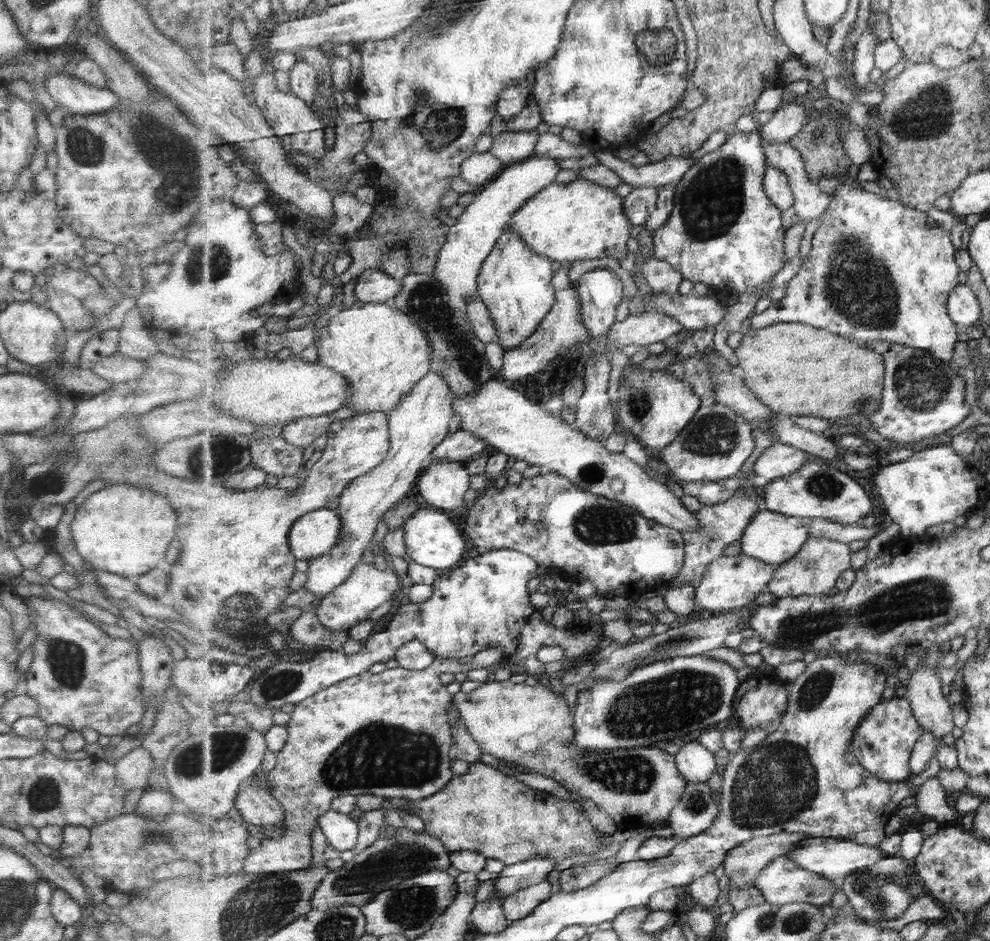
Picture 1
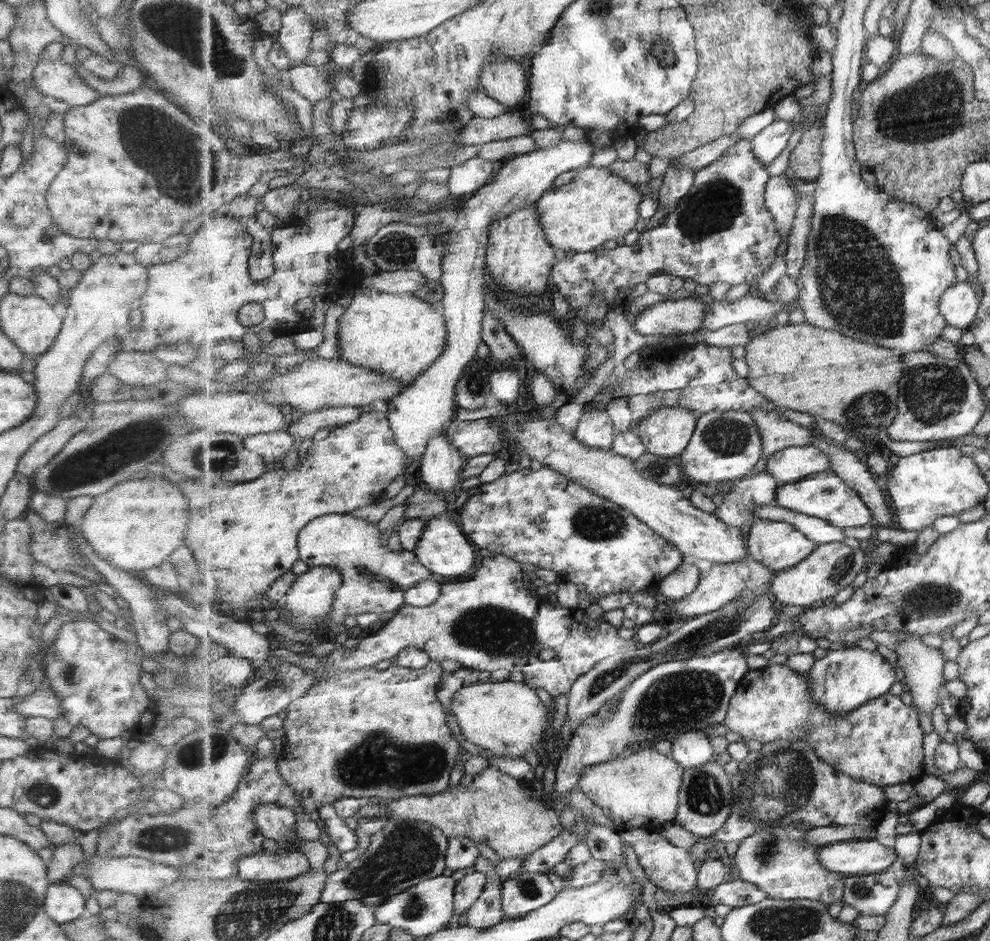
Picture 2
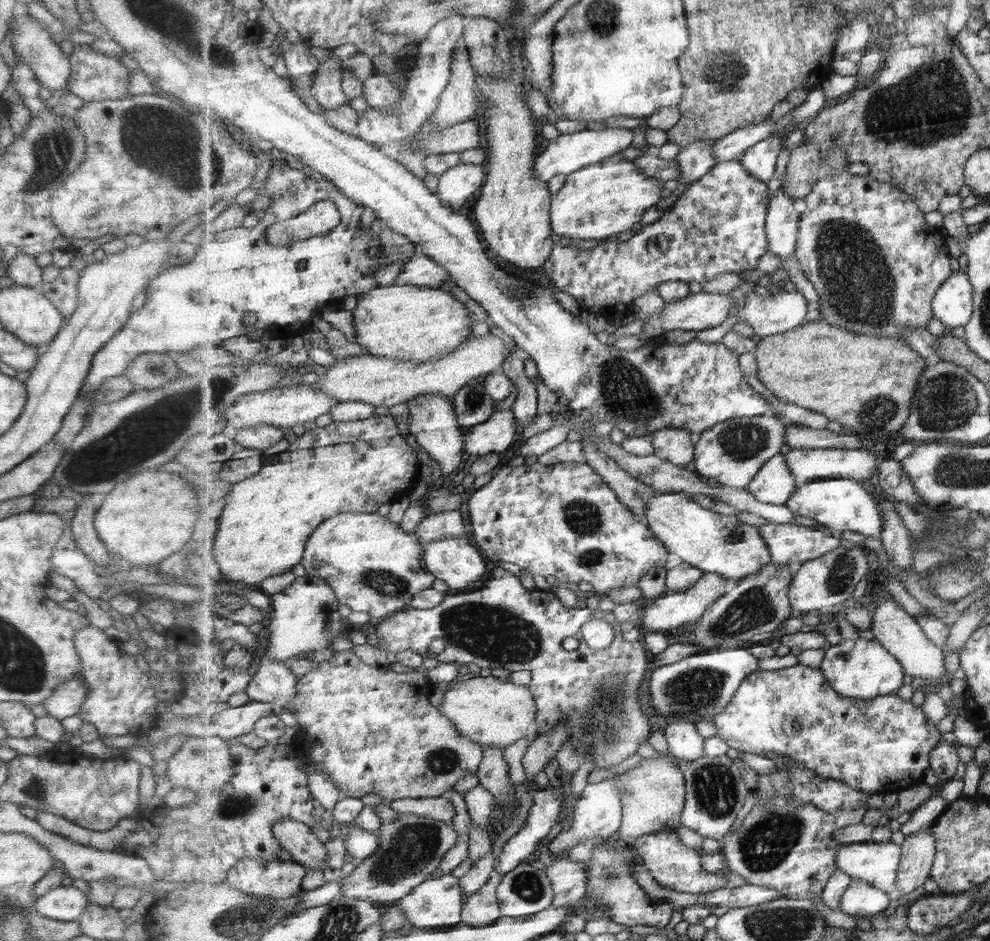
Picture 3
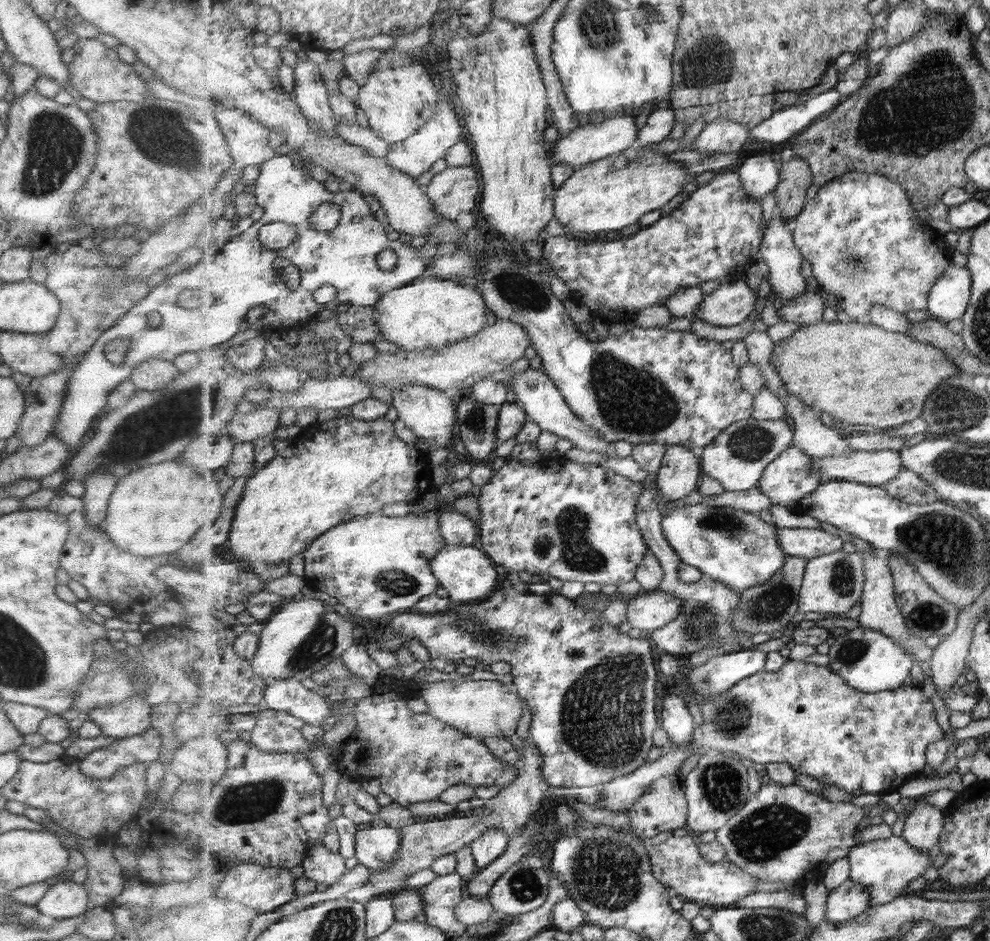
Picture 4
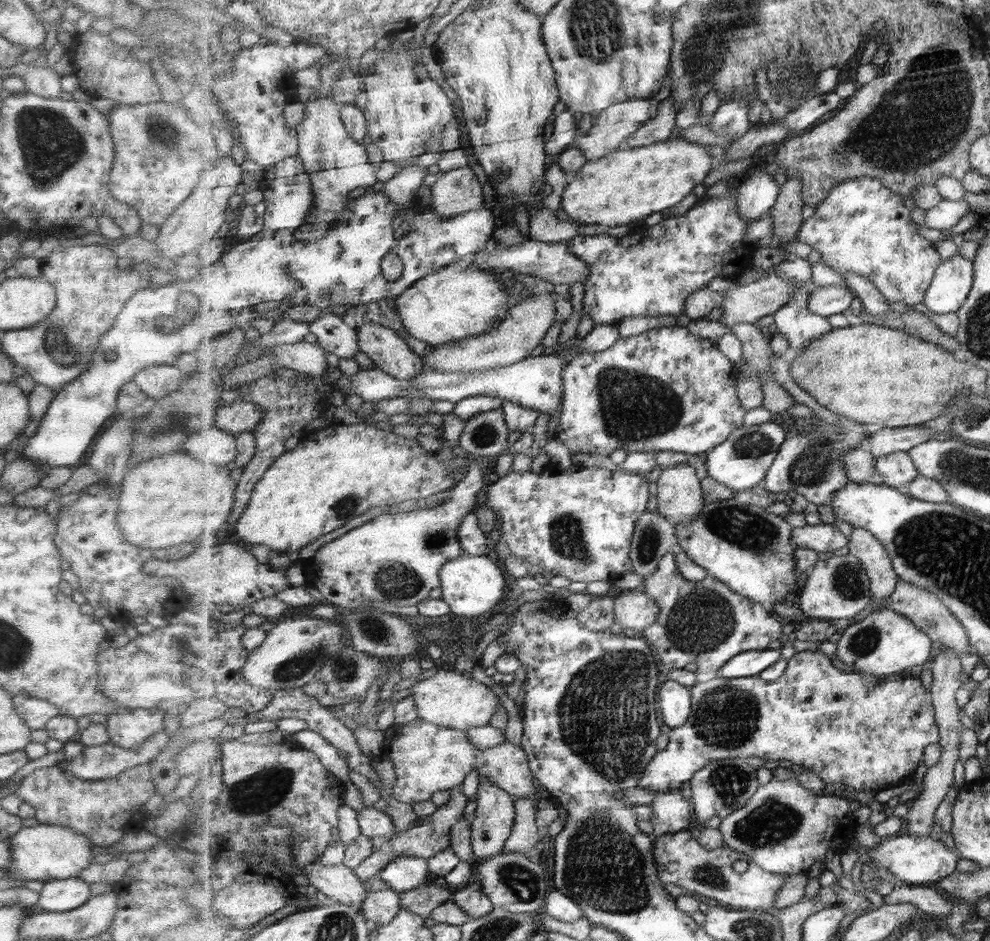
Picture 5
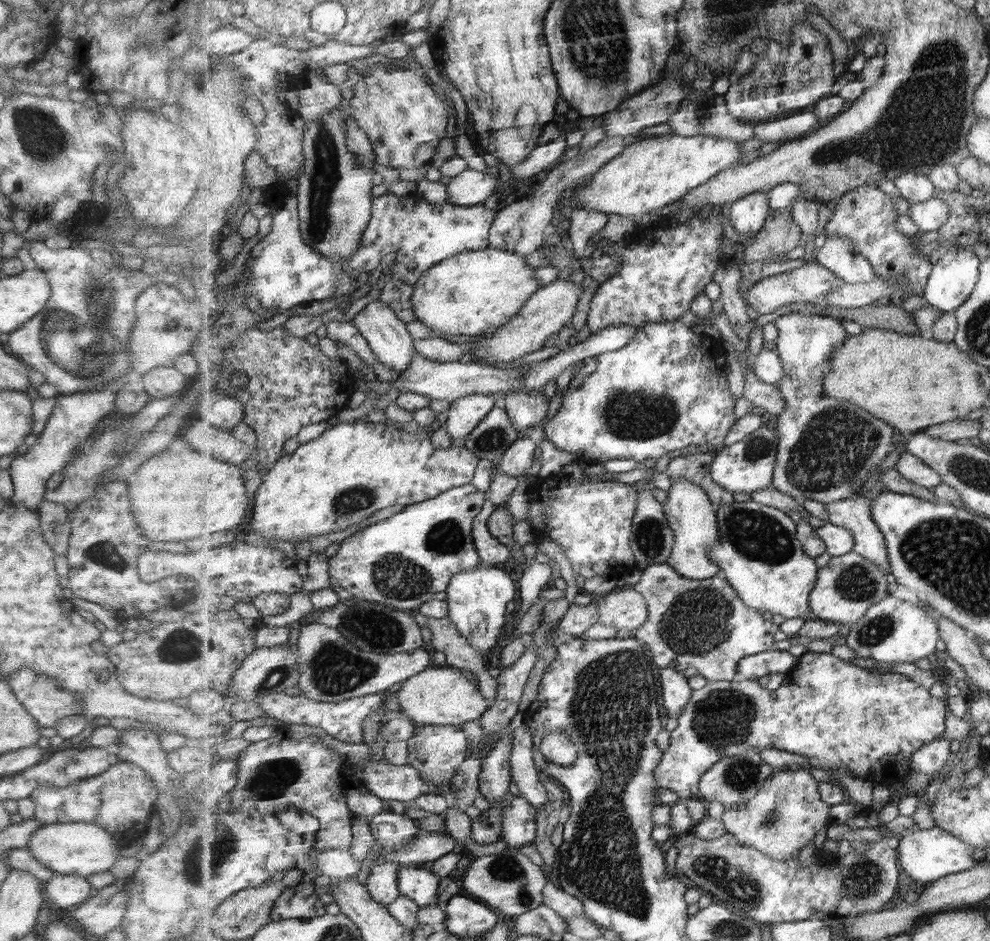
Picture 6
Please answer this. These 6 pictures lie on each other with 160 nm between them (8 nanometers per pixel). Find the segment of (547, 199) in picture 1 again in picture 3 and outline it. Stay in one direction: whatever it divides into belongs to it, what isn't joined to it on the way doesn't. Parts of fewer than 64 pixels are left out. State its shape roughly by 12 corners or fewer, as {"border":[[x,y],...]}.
{"border":[[616,155],[568,175],[552,229],[610,240],[669,185]]}

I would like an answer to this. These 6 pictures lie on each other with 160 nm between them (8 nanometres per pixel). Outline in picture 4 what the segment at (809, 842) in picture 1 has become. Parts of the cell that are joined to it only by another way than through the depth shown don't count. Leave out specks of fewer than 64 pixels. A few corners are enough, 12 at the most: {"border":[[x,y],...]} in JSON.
{"border":[[906,838],[861,842],[849,878],[870,888],[871,906],[893,902],[923,876],[927,850]]}

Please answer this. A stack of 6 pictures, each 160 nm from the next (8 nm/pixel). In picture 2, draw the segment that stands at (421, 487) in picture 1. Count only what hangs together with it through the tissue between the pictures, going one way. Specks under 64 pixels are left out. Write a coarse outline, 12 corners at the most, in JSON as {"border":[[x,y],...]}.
{"border":[[446,432],[432,438],[421,481],[441,494],[457,488],[463,452]]}

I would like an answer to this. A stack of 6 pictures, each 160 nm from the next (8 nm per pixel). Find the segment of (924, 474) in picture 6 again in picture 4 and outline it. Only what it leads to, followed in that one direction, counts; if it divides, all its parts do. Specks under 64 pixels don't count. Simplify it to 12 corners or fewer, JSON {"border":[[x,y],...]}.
{"border":[[901,452],[815,458],[823,483],[883,487],[901,476]]}

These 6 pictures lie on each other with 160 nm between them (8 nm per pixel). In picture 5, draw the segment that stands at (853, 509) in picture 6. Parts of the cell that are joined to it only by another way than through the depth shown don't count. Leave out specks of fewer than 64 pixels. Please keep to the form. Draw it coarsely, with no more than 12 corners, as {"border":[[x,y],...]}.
{"border":[[852,527],[849,552],[870,576],[876,610],[901,578],[886,546]]}

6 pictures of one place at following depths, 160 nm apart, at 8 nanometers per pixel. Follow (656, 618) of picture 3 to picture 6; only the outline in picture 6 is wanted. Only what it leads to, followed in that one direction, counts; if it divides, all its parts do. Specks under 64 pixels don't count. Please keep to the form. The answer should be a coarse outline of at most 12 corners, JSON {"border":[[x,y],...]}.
{"border":[[637,590],[594,598],[600,622],[634,632],[650,610]]}

